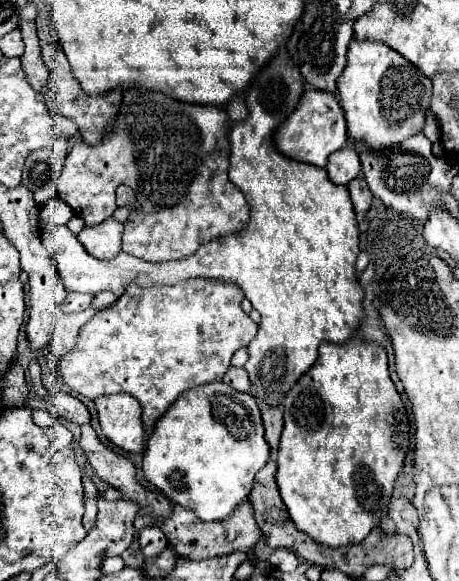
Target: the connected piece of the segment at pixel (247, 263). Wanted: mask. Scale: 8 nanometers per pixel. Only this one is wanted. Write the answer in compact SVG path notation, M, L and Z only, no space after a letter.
M284 49L278 57L274 57L252 81L252 87L248 89L246 103L248 103L248 117L240 123L236 123L230 131L230 181L240 187L246 201L250 203L250 221L242 233L228 235L214 239L206 245L202 245L194 255L178 259L178 261L166 261L166 263L148 263L142 259L136 259L128 253L118 253L114 259L100 261L92 257L76 239L76 235L70 233L66 225L56 229L54 237L46 241L46 247L56 257L56 265L60 269L62 283L68 291L80 291L88 295L96 295L100 291L112 291L116 297L120 297L130 283L136 281L138 287L156 287L156 285L174 285L186 279L212 279L212 281L224 281L234 283L242 289L244 297L252 303L252 307L262 315L260 331L248 345L248 361L244 369L250 377L250 395L258 399L264 405L282 405L284 395L290 391L290 387L314 365L318 357L318 347L322 341L328 343L346 343L362 325L364 309L364 289L356 281L356 257L360 253L360 239L358 239L358 223L356 213L352 209L352 201L348 195L348 189L342 185L334 185L328 179L328 173L322 167L312 167L306 163L296 163L282 153L276 151L272 143L274 127L278 127L288 113L294 111L296 101L300 101L300 95L304 91L302 77L298 73L298 67L292 59L288 59Z

